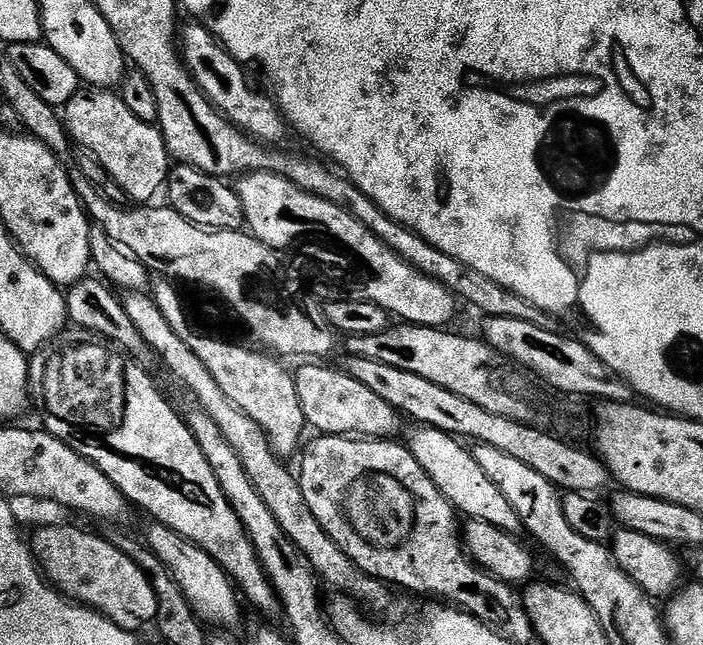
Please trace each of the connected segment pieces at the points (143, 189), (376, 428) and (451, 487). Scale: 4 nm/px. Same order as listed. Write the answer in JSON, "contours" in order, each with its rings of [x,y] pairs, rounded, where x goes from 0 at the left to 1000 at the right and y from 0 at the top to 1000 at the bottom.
{"contours":[[[[117,136],[88,167],[88,184],[98,212],[128,233],[161,282],[188,313],[216,313],[239,284],[242,240],[226,197],[202,188],[185,171],[169,141],[152,136]]],[[[432,561],[427,572],[420,572],[424,623],[430,623],[432,650],[440,665],[451,664],[451,671],[462,676],[498,676],[502,679],[563,679],[568,678],[570,640],[555,623],[545,622],[538,611],[518,598],[504,584],[496,583],[482,569],[459,571],[455,561]]],[[[602,657],[589,664],[592,665],[585,670],[580,682],[578,681],[579,693],[630,769],[656,798],[663,797],[667,805],[703,814],[720,826],[731,828],[741,820],[735,794],[725,784],[725,778],[720,777],[720,769],[703,752],[701,744],[691,740],[691,732],[681,722],[670,696],[660,695],[649,676],[624,664]]]]}

